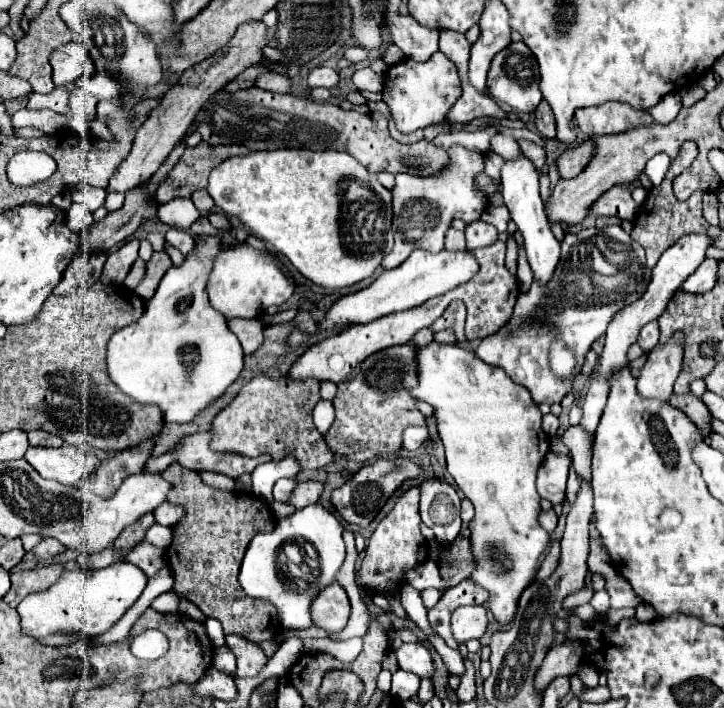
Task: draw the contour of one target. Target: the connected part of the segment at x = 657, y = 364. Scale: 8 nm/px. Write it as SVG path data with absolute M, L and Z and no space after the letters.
M676 332L664 346L656 346L640 370L638 376L638 394L642 398L668 400L672 386L682 368L682 332Z

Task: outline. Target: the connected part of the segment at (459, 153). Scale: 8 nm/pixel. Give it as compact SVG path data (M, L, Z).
M454 144L448 148L448 164L434 176L410 176L410 174L396 174L396 184L392 188L392 232L394 232L394 248L384 256L382 266L386 270L400 266L414 248L426 248L430 252L440 252L444 248L444 234L450 228L454 218L466 218L466 224L478 220L488 204L488 198L478 190L476 176L484 172L484 154L470 150L466 146Z

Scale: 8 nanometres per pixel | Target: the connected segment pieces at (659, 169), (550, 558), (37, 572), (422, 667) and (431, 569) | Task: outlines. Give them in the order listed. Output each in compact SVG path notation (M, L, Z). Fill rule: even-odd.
M656 154L648 164L646 164L646 176L650 178L652 186L660 184L664 180L664 170L670 166L670 158L664 154Z
M554 541L550 547L550 551L538 570L535 580L542 582L542 580L547 580L556 569L558 565L559 558L561 556L561 545L560 541Z
M50 564L50 566L26 570L26 572L16 572L10 576L12 588L4 600L16 608L20 604L20 600L24 596L28 596L30 592L50 588L62 576L62 572L64 572L64 564Z
M408 642L402 644L396 650L398 656L398 666L404 670L410 670L414 674L418 674L422 680L434 680L436 674L436 666L432 660L432 654L426 646L422 646L420 642Z
M430 559L406 572L405 581L420 592L428 588L446 589L448 586L440 575L439 566Z

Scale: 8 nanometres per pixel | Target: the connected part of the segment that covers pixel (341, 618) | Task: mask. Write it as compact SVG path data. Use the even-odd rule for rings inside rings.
M334 582L326 586L312 604L312 620L326 632L340 632L350 616L350 602L346 590Z

